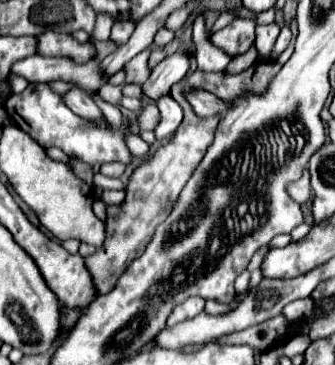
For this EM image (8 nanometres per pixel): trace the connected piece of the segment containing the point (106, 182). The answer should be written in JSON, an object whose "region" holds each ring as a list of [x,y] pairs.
{"region":[[[96,173],[94,175],[94,183],[102,189],[120,189],[120,191],[126,191],[126,185],[120,181],[120,179],[112,179],[112,177],[104,177],[102,173]]]}

